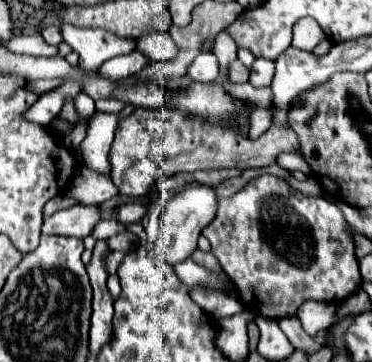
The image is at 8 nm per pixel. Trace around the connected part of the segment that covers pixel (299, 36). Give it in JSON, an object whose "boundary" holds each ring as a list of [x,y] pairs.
{"boundary":[[[301,18],[293,26],[293,42],[295,42],[295,48],[299,48],[299,50],[311,52],[325,38],[326,35],[315,20]]]}

